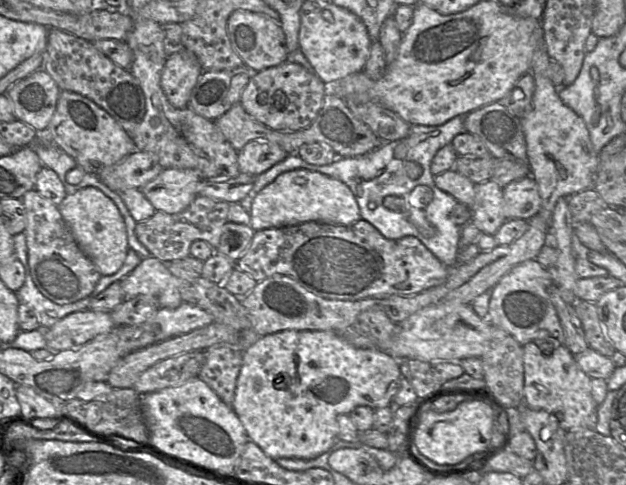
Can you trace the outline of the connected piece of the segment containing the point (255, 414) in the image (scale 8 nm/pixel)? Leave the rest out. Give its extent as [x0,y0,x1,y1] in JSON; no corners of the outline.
[232,330,402,460]

